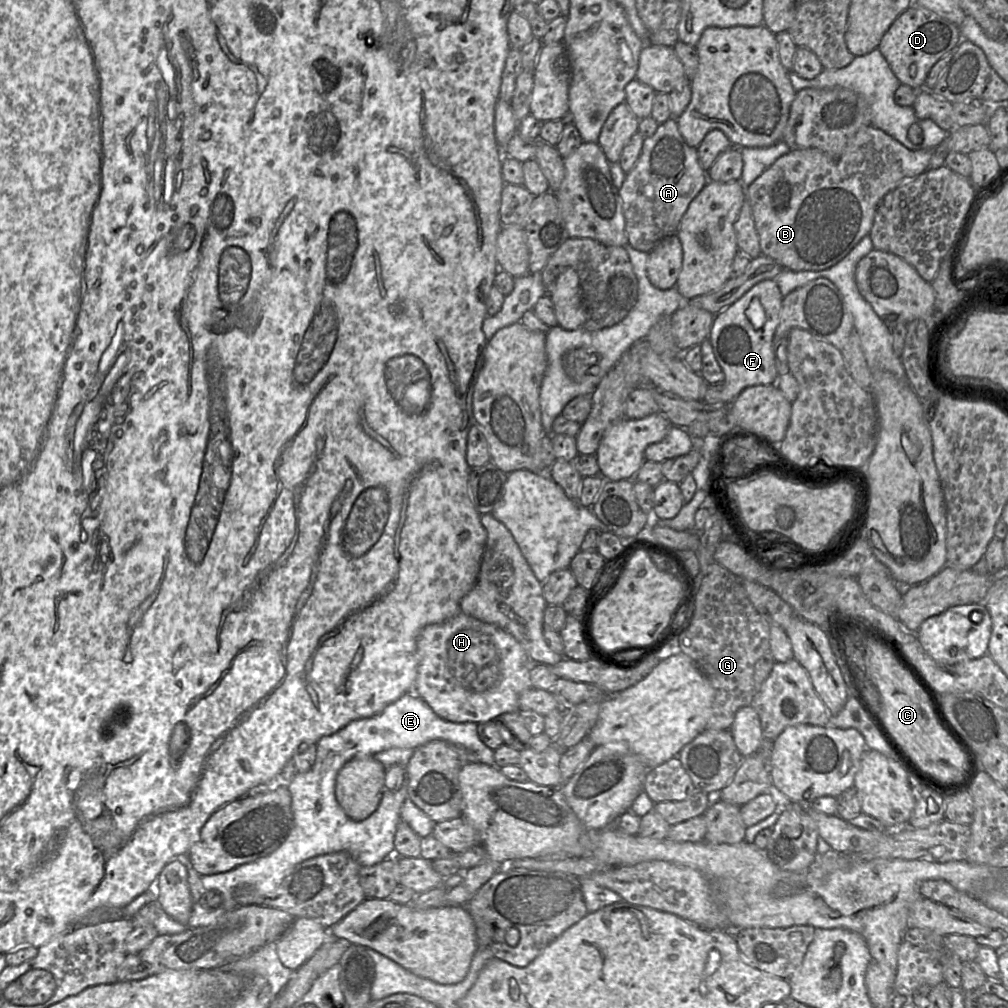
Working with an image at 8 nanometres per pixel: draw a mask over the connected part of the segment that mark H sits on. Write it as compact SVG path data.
M462 612L444 622L424 627L417 638L417 653L419 663L413 693L440 718L455 723L480 724L504 713L520 712L519 696L532 688L530 671L537 664L510 633Z

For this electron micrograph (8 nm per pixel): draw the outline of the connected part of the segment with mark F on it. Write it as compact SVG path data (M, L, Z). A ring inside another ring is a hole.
M767 279L754 285L736 302L715 315L708 339L725 376L722 403L731 404L747 387L776 384L779 375L772 342L779 324L782 300L776 282Z

